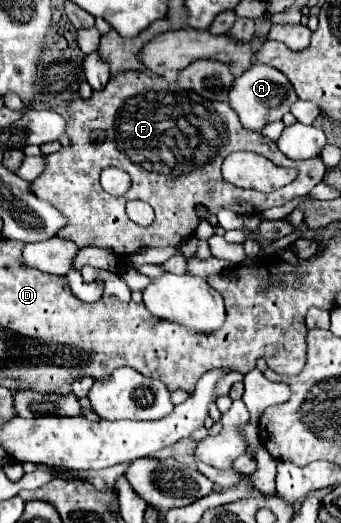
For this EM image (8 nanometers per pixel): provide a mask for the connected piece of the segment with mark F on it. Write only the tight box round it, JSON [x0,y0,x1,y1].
[31,71,313,257]

